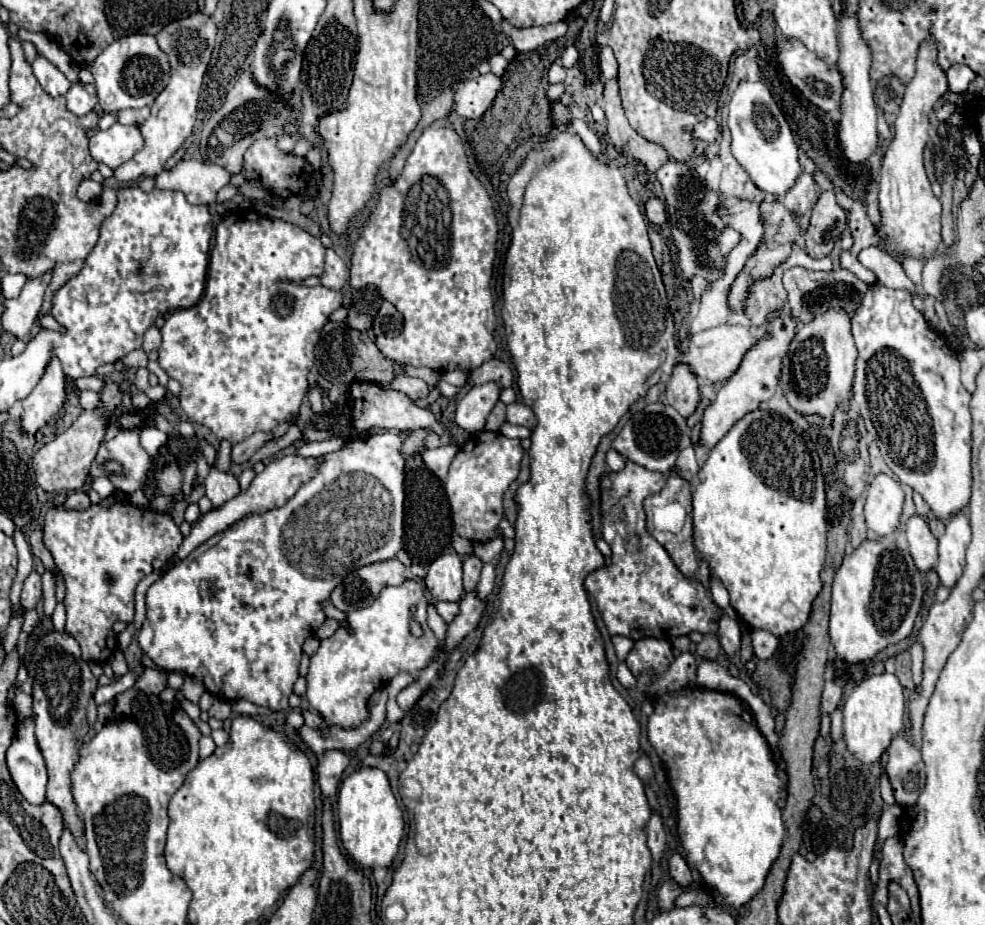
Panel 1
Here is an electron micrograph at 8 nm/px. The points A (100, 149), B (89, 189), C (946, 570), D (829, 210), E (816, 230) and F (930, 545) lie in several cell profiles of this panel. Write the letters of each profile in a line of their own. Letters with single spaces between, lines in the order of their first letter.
A
B
C
D E
F

